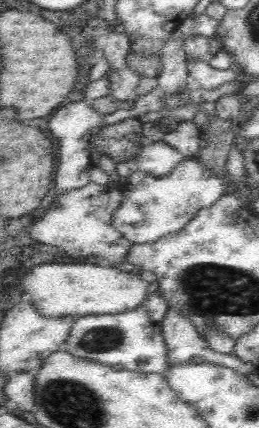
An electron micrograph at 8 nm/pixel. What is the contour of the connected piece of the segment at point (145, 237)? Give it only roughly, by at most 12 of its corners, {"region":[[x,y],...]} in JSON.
{"region":[[183,158],[131,173],[113,227],[131,244],[184,230],[224,196],[225,177]]}

